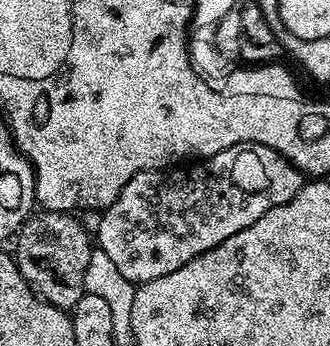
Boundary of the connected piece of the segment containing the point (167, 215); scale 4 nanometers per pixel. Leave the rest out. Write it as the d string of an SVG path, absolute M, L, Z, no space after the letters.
M242 143L241 145L235 145L234 147L226 147L222 151L215 153L213 157L205 157L199 163L188 163L185 165L188 165L185 169L165 167L163 169L148 169L145 173L134 175L134 179L130 179L130 183L126 183L126 187L120 189L118 199L114 199L114 203L99 214L99 252L101 249L101 251L108 256L109 263L112 264L126 280L136 281L135 283L143 283L145 281L153 281L154 279L162 279L162 275L170 275L170 271L178 271L178 267L190 263L190 259L194 259L198 255L202 255L206 251L218 247L218 243L230 239L230 235L234 235L238 231L250 227L250 223L262 219L262 215L266 215L266 211L270 211L274 207L286 203L290 199L294 199L294 195L298 195L298 191L306 184L305 174L293 167L282 154L265 145L259 145L258 143Z

